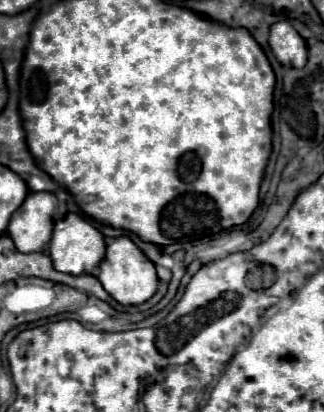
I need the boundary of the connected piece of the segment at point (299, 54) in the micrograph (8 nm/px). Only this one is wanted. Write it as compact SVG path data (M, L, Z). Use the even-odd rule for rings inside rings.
M277 22L271 28L269 46L277 60L285 66L303 68L307 60L307 44L289 22Z

